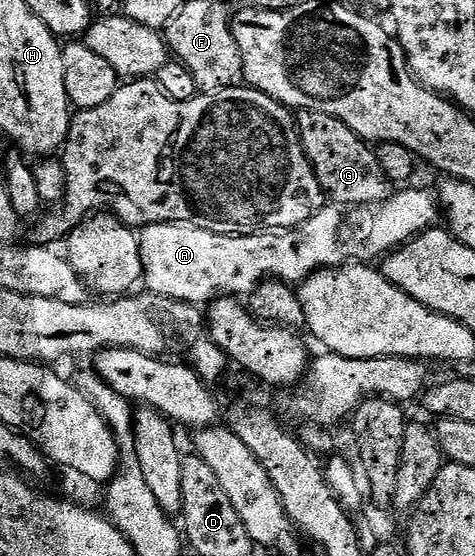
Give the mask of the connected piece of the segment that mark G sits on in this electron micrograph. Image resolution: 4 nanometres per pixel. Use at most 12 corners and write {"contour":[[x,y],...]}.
{"contour":[[311,109],[296,120],[333,204],[373,206],[392,185],[371,142]]}

